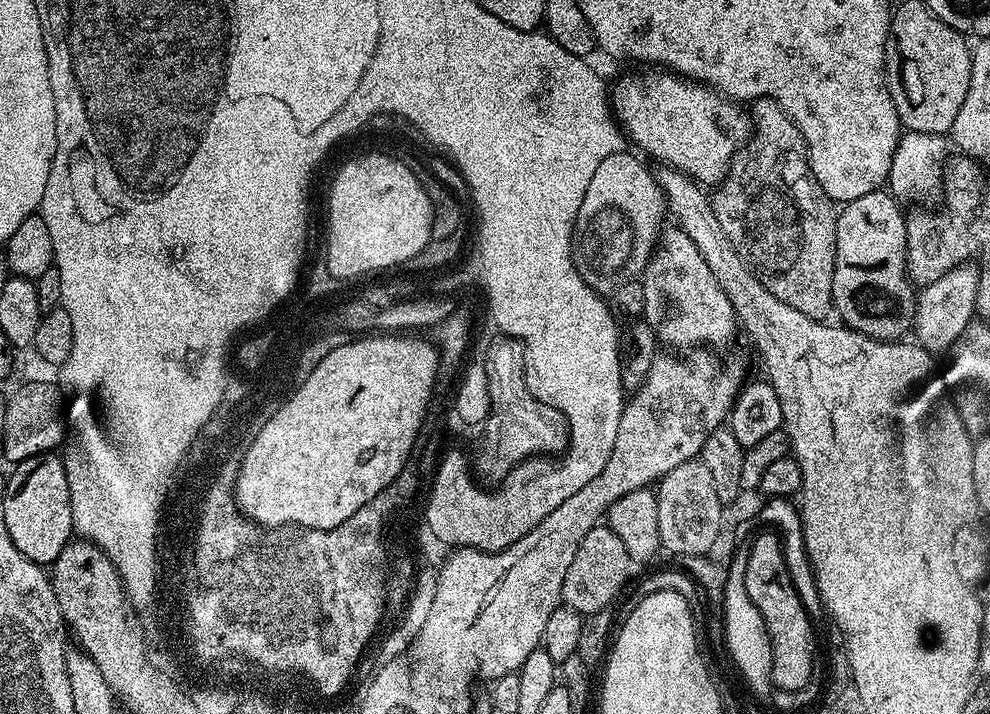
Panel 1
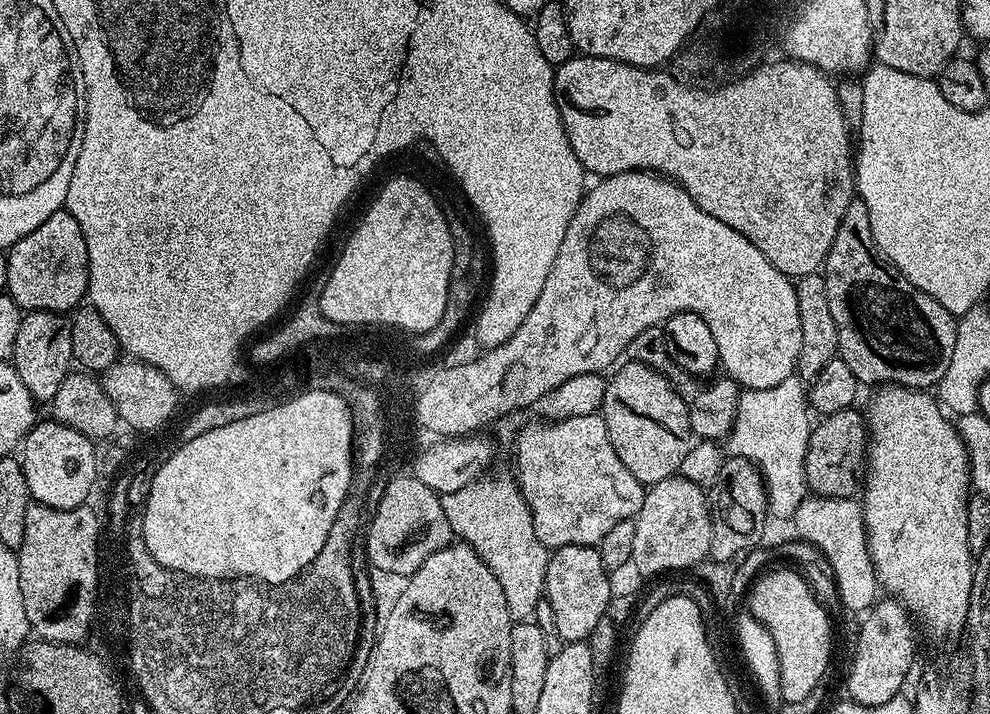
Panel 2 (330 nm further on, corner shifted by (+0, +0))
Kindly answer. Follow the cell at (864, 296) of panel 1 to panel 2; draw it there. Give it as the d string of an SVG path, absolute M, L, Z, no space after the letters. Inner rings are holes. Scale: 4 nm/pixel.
M854 198L850 206L846 206L846 214L842 214L842 222L838 224L838 234L834 236L834 246L830 246L828 256L824 260L822 275L826 282L826 298L830 298L830 314L834 314L834 326L838 326L838 346L840 347L838 356L850 366L850 374L861 385L876 384L875 386L887 386L890 384L900 384L903 388L918 388L921 390L932 390L937 387L946 374L946 369L950 366L950 358L954 355L954 338L956 337L957 317L952 316L946 306L938 306L930 294L922 294L908 279L899 272L895 266L882 254L878 242L874 242L874 230L870 230L870 210L866 210L866 202L859 198Z

